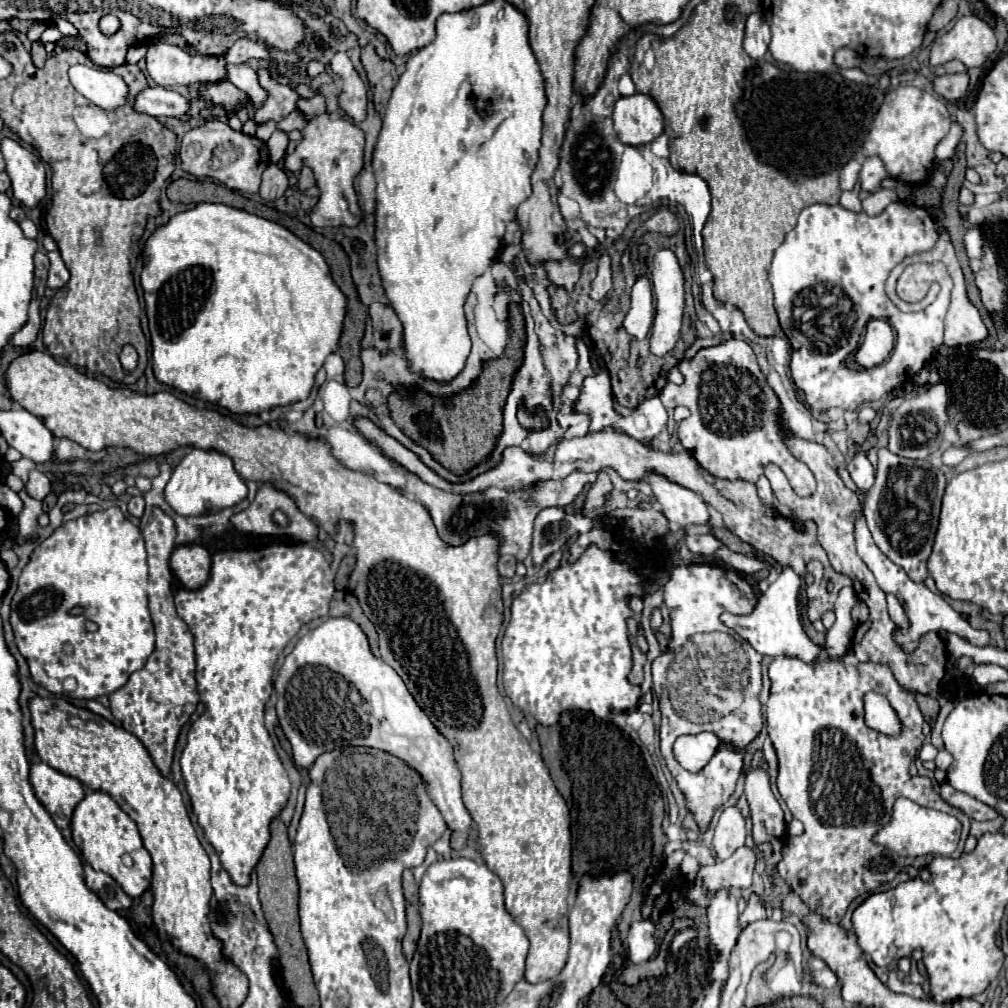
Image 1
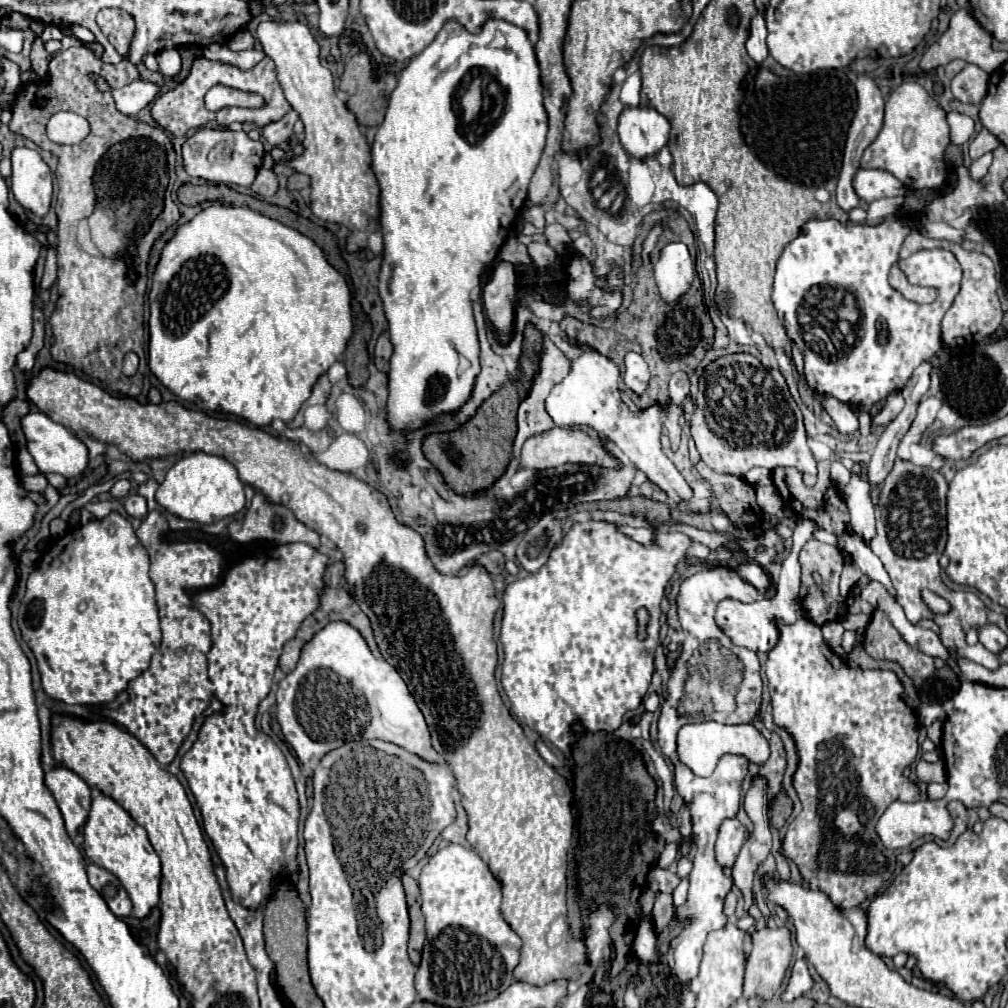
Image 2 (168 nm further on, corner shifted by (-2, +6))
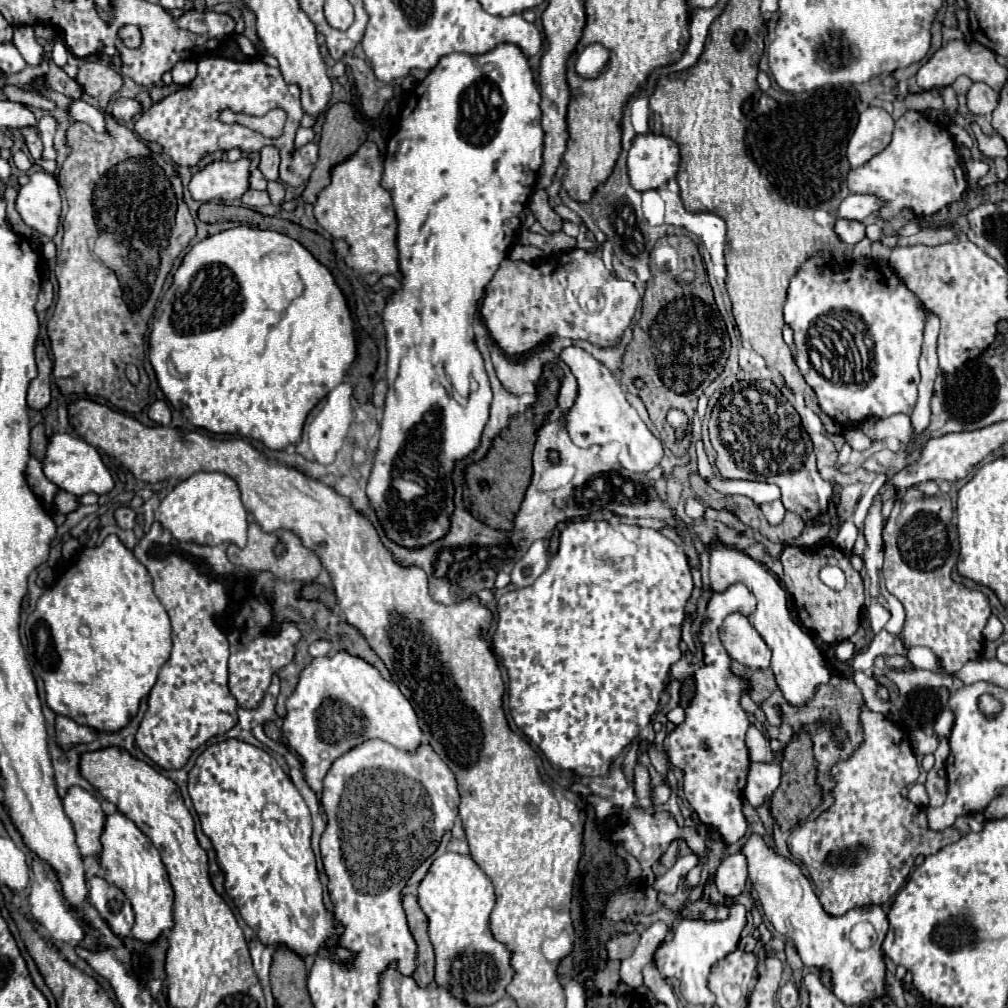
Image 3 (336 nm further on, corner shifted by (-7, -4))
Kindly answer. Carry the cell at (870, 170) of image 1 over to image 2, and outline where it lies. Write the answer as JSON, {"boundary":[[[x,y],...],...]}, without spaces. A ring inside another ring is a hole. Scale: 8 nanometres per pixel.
{"boundary":[[[858,170],[854,174],[854,192],[864,202],[874,202],[886,196],[904,196],[904,186],[884,170]]]}

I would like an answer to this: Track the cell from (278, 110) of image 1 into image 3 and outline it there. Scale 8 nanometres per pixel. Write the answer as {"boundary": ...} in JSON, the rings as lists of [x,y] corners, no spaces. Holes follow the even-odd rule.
{"boundary":[[[211,56],[197,62],[197,76],[189,86],[169,94],[161,102],[153,104],[147,112],[143,112],[135,124],[135,132],[143,140],[161,144],[177,166],[195,166],[203,154],[215,150],[231,150],[233,146],[239,146],[245,154],[251,154],[259,152],[267,144],[273,144],[279,146],[281,152],[279,180],[287,186],[301,186],[309,180],[319,153],[318,144],[313,142],[304,145],[303,148],[295,148],[293,138],[301,118],[303,110],[299,106],[299,88],[285,84],[279,68],[271,68],[261,60],[235,62]],[[221,108],[231,108],[235,112],[247,112],[253,116],[263,116],[271,108],[283,108],[287,112],[283,136],[279,138],[263,136],[261,140],[261,134],[251,128],[223,124],[217,118],[217,112]]]}

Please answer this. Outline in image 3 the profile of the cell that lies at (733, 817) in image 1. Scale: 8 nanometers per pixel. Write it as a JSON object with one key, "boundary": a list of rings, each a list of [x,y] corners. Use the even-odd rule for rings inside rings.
{"boundary":[[[741,852],[729,854],[715,872],[717,890],[729,898],[735,898],[743,892],[745,880],[747,880],[747,858]]]}

